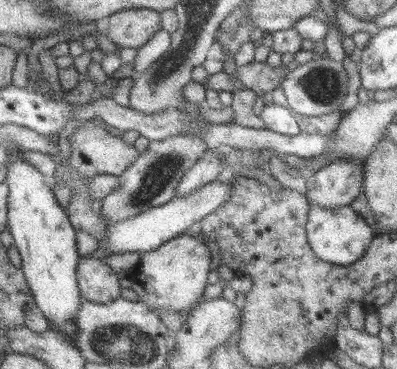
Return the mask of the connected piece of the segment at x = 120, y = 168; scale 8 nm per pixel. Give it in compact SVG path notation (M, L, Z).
M91 123L80 125L74 133L68 136L68 141L72 146L69 156L69 167L81 175L88 178L96 177L100 174L122 175L141 154L136 145L129 144L123 137L110 135L106 129L94 127Z

